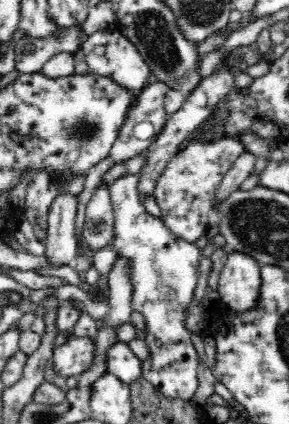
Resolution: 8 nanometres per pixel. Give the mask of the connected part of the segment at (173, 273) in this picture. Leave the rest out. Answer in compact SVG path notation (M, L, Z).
M135 174L122 175L109 186L109 193L114 209L112 243L116 258L128 259L128 275L134 289L132 309L144 316L147 328L144 341L148 345L150 358L142 359L142 375L167 398L191 401L199 386L199 358L184 321L198 284L197 267L201 249L195 243L174 236L161 218L146 211L139 197L138 181L139 177Z

